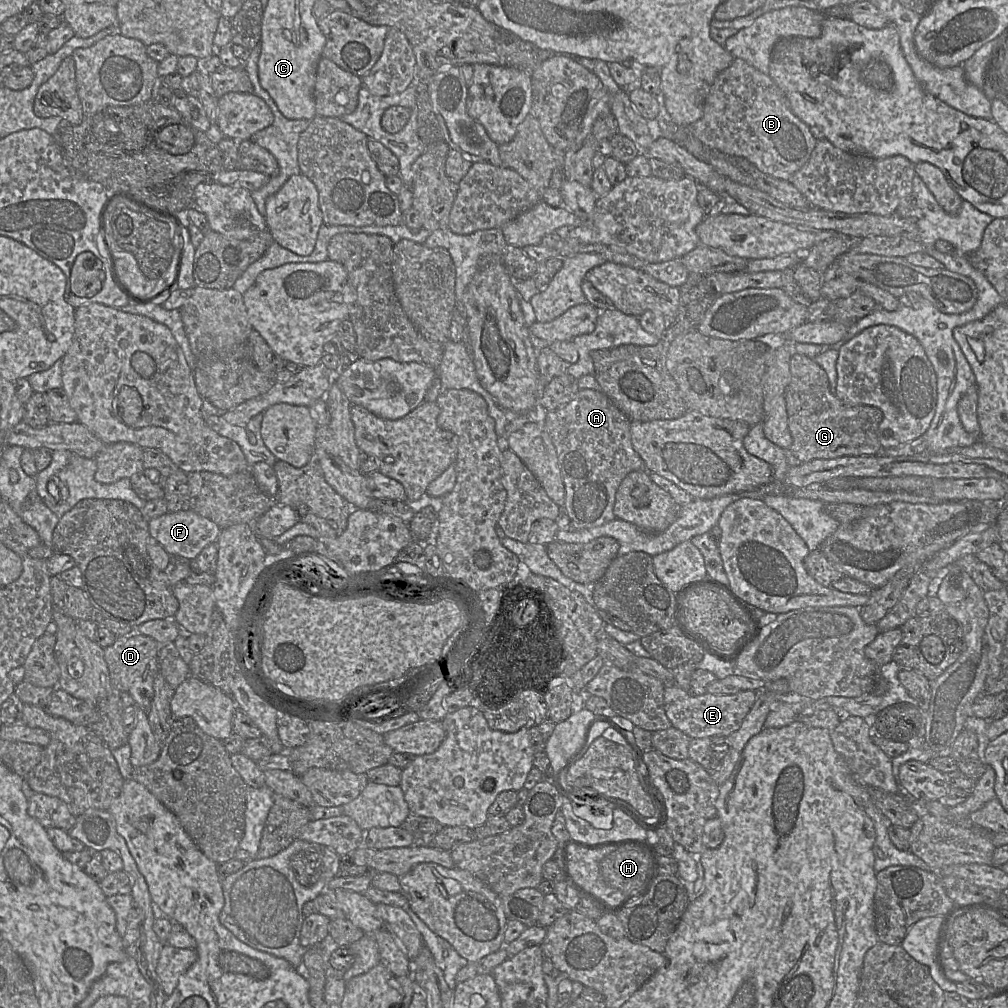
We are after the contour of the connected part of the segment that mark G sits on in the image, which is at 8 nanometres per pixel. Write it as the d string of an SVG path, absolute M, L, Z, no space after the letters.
M794 353L790 362L791 381L786 389L786 408L789 429L793 438L787 452L789 466L815 459L834 459L843 456L870 456L882 451L878 426L883 414L869 405L848 406L830 391L825 370L812 358Z

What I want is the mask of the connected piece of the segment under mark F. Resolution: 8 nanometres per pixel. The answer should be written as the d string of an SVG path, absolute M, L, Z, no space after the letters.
M190 508L151 519L149 532L173 558L194 561L207 545L217 542L221 528Z

